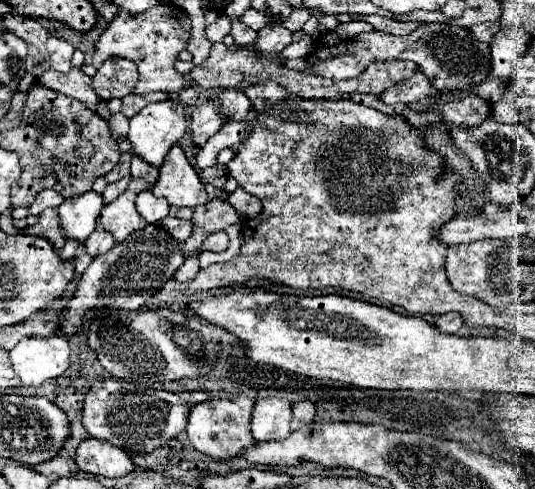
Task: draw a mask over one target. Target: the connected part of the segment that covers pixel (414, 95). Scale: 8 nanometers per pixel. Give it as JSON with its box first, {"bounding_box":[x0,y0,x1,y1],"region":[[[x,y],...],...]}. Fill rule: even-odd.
{"bounding_box":[380,70,438,104],"region":[[[418,70],[408,82],[400,82],[380,94],[380,100],[384,104],[412,104],[426,96],[436,96],[438,92],[428,82],[428,78]]]}

